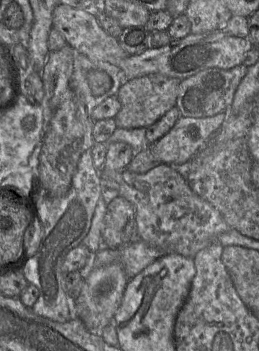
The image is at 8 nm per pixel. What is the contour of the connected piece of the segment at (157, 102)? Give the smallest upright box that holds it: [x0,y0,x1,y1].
[115,73,180,129]

